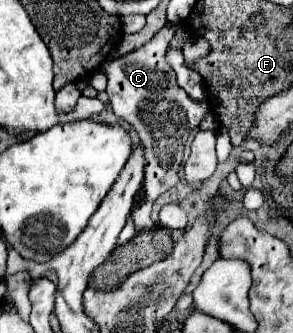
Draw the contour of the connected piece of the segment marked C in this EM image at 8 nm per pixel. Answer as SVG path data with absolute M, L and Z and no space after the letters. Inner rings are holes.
M162 28L148 44L144 44L138 50L132 50L112 62L106 64L104 74L108 78L106 94L110 96L110 106L114 114L126 122L130 122L138 136L140 142L146 150L146 174L144 174L144 192L146 192L146 204L130 212L130 218L136 226L136 232L140 230L164 229L169 232L172 240L179 240L185 230L172 230L157 225L154 220L150 220L150 210L152 202L172 186L180 182L180 162L182 162L182 152L184 144L190 136L192 130L200 126L204 116L212 110L208 100L192 100L178 84L172 68L166 64L166 48L168 40L172 40L174 30Z

